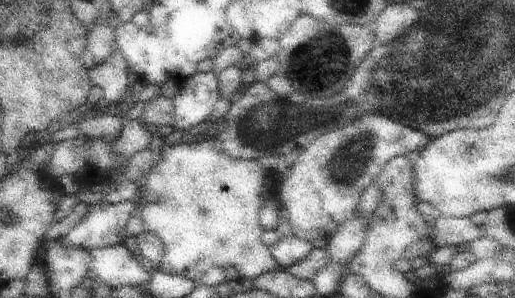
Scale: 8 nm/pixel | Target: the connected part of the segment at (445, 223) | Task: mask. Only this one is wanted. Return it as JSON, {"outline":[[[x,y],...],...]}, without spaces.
{"outline":[[[437,217],[435,223],[431,225],[431,243],[439,247],[445,245],[469,245],[475,239],[485,237],[483,227],[475,225],[471,219],[463,219],[463,217]]]}

